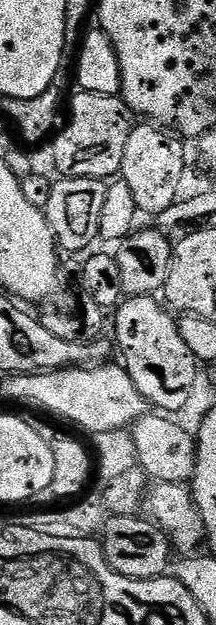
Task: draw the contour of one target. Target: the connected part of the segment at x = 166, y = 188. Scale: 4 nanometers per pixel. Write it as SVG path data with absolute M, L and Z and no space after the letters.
M159 124L133 125L130 140L126 140L119 177L129 185L134 195L134 204L141 215L155 216L166 212L166 208L170 208L181 197L180 181L184 178L183 144L175 133Z

